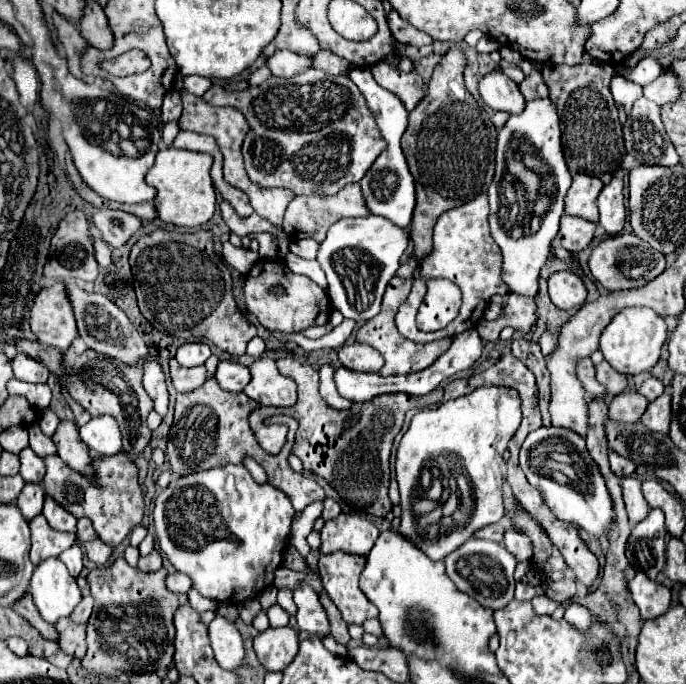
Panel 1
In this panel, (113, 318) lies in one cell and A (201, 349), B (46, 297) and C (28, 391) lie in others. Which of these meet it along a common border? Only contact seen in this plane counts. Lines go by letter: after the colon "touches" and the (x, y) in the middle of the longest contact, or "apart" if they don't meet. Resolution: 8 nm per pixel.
A: apart
B: touches (72, 309)
C: apart

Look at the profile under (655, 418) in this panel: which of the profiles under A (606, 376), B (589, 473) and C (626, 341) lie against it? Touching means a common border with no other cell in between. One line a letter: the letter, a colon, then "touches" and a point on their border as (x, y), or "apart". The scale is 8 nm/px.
A: apart
B: apart
C: apart

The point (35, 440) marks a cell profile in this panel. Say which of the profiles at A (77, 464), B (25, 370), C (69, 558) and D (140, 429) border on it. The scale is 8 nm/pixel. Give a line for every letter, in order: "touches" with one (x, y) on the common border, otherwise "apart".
A: touches (54, 445)
B: apart
C: apart
D: apart

